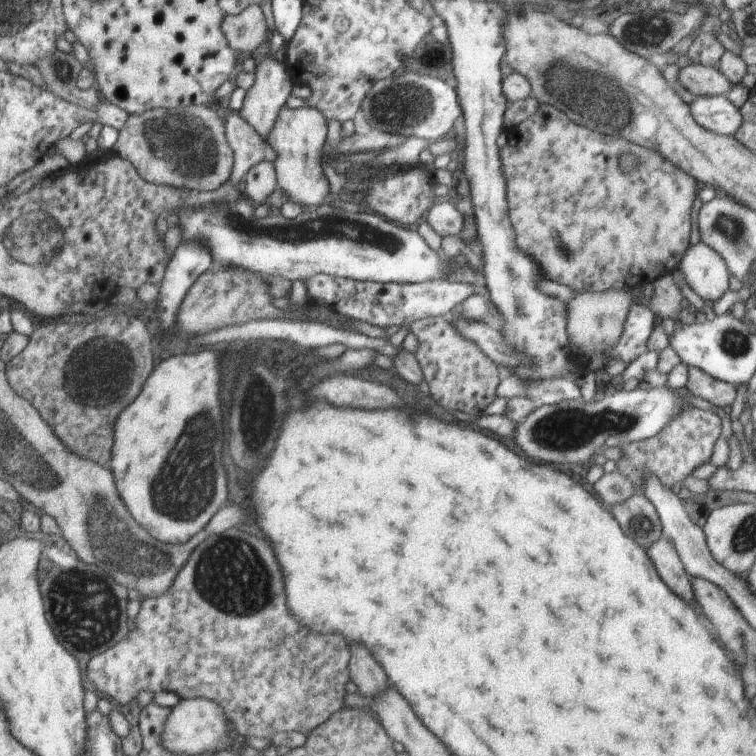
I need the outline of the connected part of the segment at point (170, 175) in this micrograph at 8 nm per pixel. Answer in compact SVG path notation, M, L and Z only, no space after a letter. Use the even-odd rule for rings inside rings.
M215 104L190 106L187 109L155 109L145 112L141 116L132 114L129 116L125 128L118 131L118 139L110 151L129 160L147 182L196 192L221 188L231 178L236 159L236 154L228 139L226 122L217 111Z

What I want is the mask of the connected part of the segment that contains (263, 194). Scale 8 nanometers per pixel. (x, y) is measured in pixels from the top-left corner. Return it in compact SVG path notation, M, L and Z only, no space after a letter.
M260 162L249 170L243 194L250 198L254 204L267 204L269 196L277 190L278 182L275 164Z

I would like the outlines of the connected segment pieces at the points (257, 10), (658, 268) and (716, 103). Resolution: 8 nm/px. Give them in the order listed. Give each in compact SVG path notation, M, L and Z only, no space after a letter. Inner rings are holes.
M251 4L237 16L226 15L221 30L233 50L249 55L267 42L267 22L263 8Z
M539 99L537 110L531 116L506 131L506 144L501 147L501 154L505 154L505 170L503 170L503 174L505 177L507 204L509 205L508 217L516 234L517 248L537 264L546 281L556 282L561 286L569 286L575 292L619 290L624 287L636 287L641 286L643 283L653 282L656 277L660 277L664 273L671 273L676 269L679 256L685 252L685 248L689 245L691 204L695 200L695 194L697 194L697 189L700 188L700 185L694 178L681 172L671 162L667 162L665 158L657 154L657 151L648 147L641 147L639 144L620 136L603 135L592 128L581 127L575 120L569 119L564 111ZM621 152L629 152L637 160L637 168L633 172L629 172L629 174L619 172L617 156Z
M726 95L692 96L689 106L696 122L713 134L734 136L743 124L740 109Z

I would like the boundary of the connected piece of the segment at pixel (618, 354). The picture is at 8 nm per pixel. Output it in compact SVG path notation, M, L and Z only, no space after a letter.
M633 303L625 317L619 340L603 354L609 356L609 359L623 360L627 365L633 362L635 356L646 352L643 348L645 348L647 338L653 330L653 318L655 316L645 306Z

